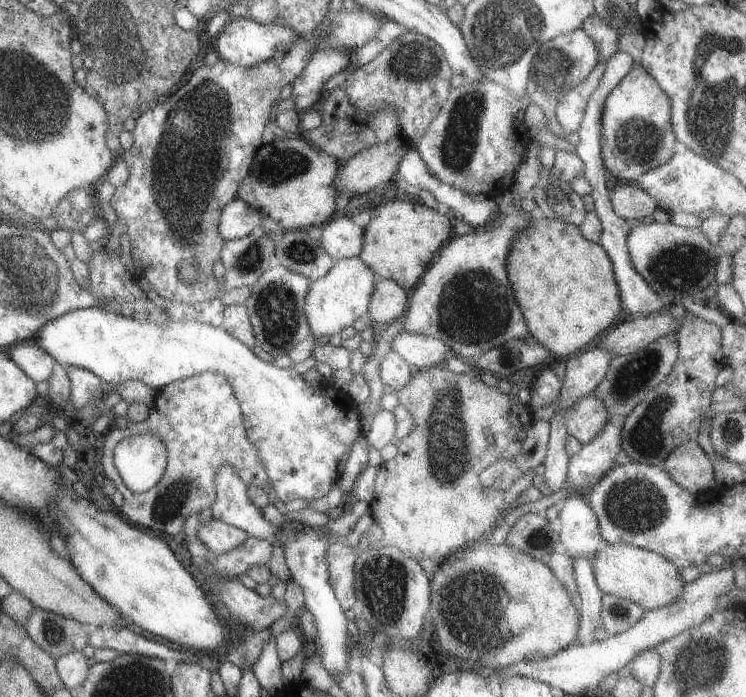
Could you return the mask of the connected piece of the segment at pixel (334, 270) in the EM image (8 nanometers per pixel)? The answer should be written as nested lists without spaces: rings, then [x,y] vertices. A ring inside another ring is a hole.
[[[356,256],[333,262],[322,277],[308,282],[303,295],[302,311],[309,332],[314,338],[331,336],[358,318],[364,319],[373,285],[378,280]]]

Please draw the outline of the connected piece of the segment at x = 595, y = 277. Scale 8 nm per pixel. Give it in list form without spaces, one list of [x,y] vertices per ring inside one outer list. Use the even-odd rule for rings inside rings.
[[[536,215],[531,216],[528,229],[524,230],[524,233],[516,236],[513,245],[509,247],[508,253],[505,255],[505,276],[507,277],[508,284],[512,288],[512,295],[514,301],[517,303],[519,310],[521,311],[523,322],[527,327],[528,334],[543,348],[547,349],[551,354],[554,354],[558,360],[564,360],[566,357],[575,354],[579,350],[583,350],[595,343],[600,336],[608,331],[607,328],[611,328],[621,318],[620,310],[620,298],[618,295],[617,285],[613,278],[613,271],[611,261],[607,256],[607,253],[601,248],[601,245],[597,242],[589,242],[586,238],[581,236],[578,226],[559,222],[555,219],[542,218]]]

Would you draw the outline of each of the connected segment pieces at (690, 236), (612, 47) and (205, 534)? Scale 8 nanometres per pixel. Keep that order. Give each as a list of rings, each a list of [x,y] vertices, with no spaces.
[[[649,219],[635,222],[626,236],[626,249],[633,268],[660,297],[670,294],[675,302],[688,296],[697,300],[714,280],[717,248],[699,232],[698,226],[689,228]]]
[[[597,15],[585,18],[581,28],[596,46],[596,64],[605,63],[618,50],[618,34]]]
[[[213,518],[201,523],[197,527],[195,536],[195,538],[201,540],[213,556],[239,547],[247,537],[247,533],[243,530]]]

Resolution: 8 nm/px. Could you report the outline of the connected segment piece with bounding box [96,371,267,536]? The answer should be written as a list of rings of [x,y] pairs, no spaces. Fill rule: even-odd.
[[[209,371],[187,377],[179,381],[173,381],[162,386],[153,399],[148,410],[148,415],[138,423],[127,421],[125,428],[111,428],[100,437],[97,442],[96,452],[99,455],[100,476],[107,477],[113,482],[114,487],[121,493],[124,499],[119,508],[120,516],[134,527],[143,526],[157,532],[165,532],[169,536],[175,536],[182,532],[185,519],[193,512],[201,512],[212,505],[214,499],[214,474],[221,465],[230,466],[235,474],[246,484],[253,485],[266,492],[266,474],[259,461],[258,452],[248,441],[245,434],[244,423],[238,402],[233,396],[230,384],[219,373]],[[151,433],[163,441],[166,452],[166,465],[161,478],[149,490],[134,493],[123,485],[117,470],[113,465],[113,447],[119,440],[132,434]]]

